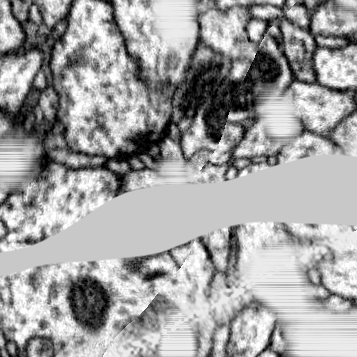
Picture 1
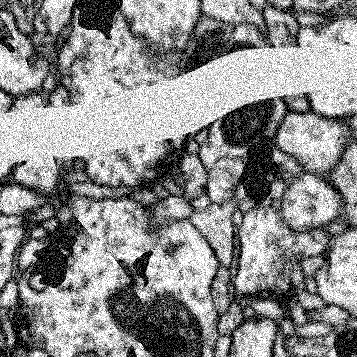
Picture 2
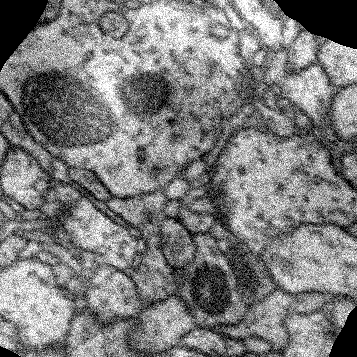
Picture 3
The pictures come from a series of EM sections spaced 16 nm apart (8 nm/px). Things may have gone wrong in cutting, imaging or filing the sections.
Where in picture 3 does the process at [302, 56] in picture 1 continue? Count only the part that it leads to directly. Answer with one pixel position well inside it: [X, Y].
[209, 342]

